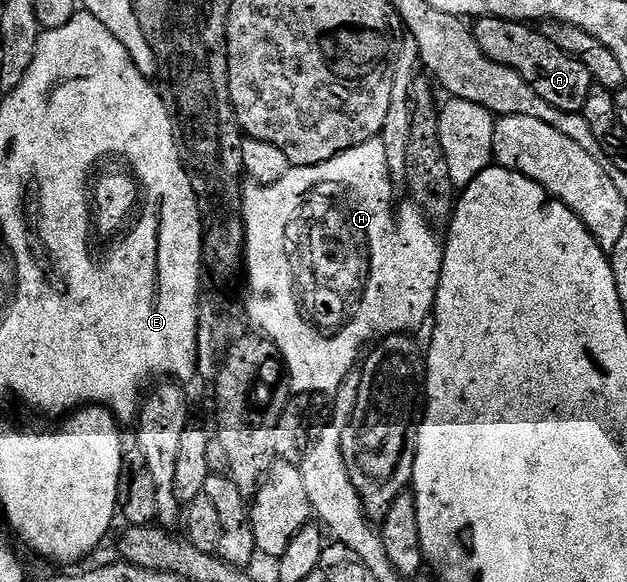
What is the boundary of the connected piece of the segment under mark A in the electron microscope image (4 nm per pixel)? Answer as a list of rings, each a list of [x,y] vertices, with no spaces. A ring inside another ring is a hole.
[[[476,18],[473,22],[473,33],[481,52],[489,60],[493,60],[502,66],[513,68],[545,100],[545,104],[553,104],[561,112],[570,114],[582,114],[585,108],[585,100],[589,96],[591,87],[591,73],[581,60],[561,52],[553,40],[549,40],[534,25],[523,20],[513,18]]]

